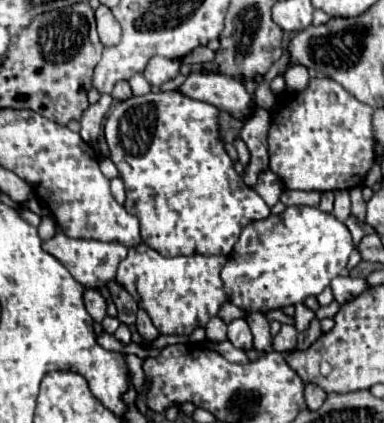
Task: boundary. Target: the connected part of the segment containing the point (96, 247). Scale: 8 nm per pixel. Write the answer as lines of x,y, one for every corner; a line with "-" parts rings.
57,231
57,235
53,239
45,241
43,249
47,253
55,255
69,269
69,273
75,277
75,281
79,281
83,287
89,287
89,289
107,287
107,283
111,283
115,279
115,271
117,271
119,261
125,259
125,255
127,255
127,249
121,243
71,239
71,237
63,235
63,231

